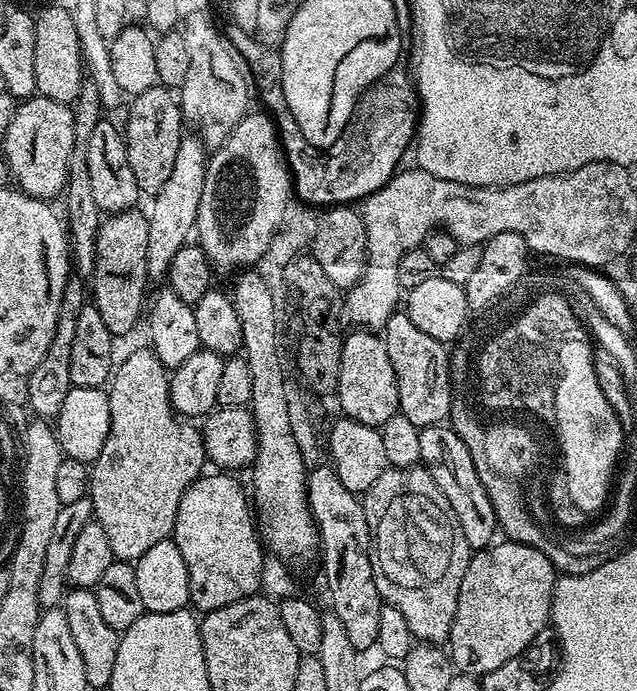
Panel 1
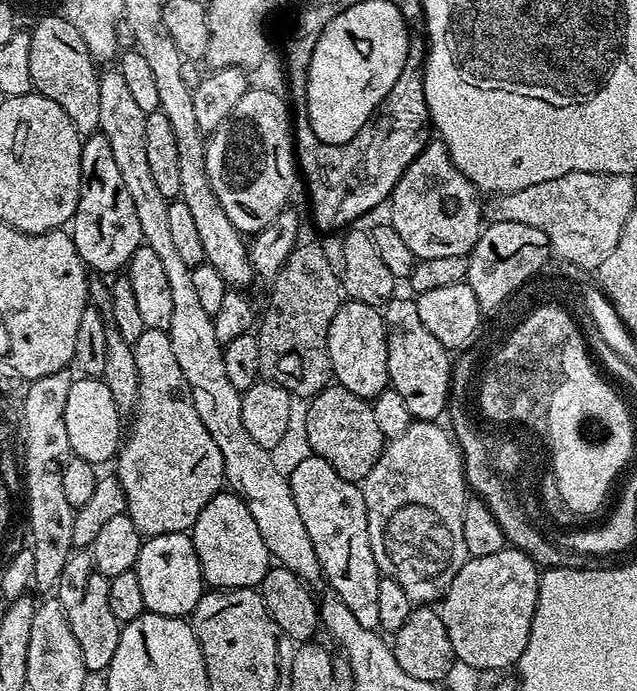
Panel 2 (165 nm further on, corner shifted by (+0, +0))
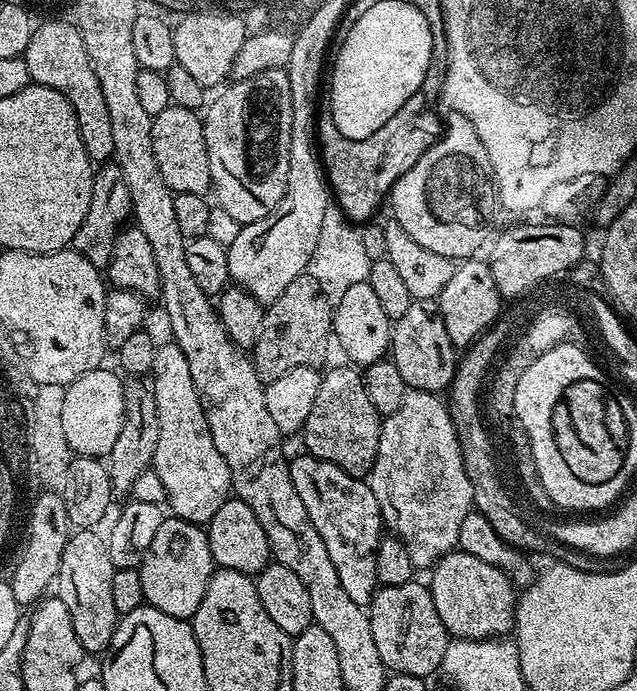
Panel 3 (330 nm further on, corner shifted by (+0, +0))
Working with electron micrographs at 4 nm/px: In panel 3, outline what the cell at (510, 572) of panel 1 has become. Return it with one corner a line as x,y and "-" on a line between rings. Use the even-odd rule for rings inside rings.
459,550
447,552
431,569
430,587
434,610
442,618
449,637
458,640
491,640
504,638
516,623
518,589
498,566
482,562

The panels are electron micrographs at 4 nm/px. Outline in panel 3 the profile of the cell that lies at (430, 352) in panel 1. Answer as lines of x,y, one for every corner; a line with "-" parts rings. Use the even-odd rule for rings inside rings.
413,302
410,310
392,324
390,359
398,366
402,382
418,392
443,393
451,385
458,363
457,349
452,347
439,311
424,302

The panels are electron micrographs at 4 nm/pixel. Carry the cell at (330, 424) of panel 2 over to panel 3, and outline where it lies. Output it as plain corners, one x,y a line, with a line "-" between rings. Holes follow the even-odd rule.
356,366
328,368
321,375
318,398
314,398
310,418
304,423
302,441
307,455
330,462
346,470
346,474
364,478
376,461
381,423
379,410
370,402
370,394
366,394
361,369

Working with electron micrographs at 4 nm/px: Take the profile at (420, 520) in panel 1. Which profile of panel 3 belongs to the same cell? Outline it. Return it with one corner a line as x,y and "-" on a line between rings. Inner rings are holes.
410,390
404,395
402,406
398,406
398,410
394,410
394,414
383,417
380,425
380,441
378,442
378,454
376,461
372,467
370,475
367,477
368,484
374,490
374,498
378,498
378,506
380,507
380,519
383,527
388,528
395,539
400,540
406,546
406,554
410,554
410,562
413,569
425,570
431,569
439,562
447,552
453,551
458,545
458,529
462,527
462,522
466,518
466,514
473,511
474,505
472,502
472,494
474,491
474,483
468,477
468,472
464,469
464,455
465,449
462,447
461,437
458,435
454,422
452,421
452,414
447,403
440,401
441,397
434,392
418,392

